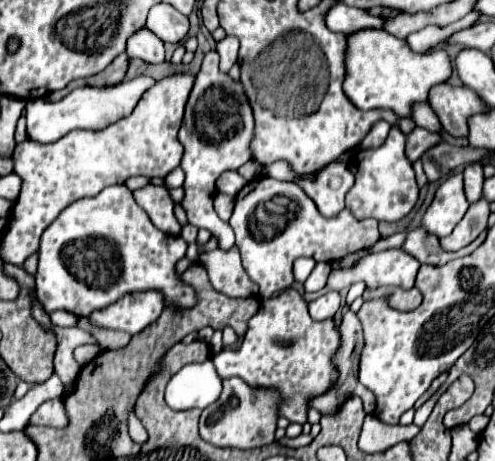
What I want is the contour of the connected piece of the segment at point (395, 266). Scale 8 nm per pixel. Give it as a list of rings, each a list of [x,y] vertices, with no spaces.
[[[386,249],[386,251],[380,251],[380,253],[374,253],[374,255],[366,255],[364,259],[358,261],[356,267],[352,269],[334,269],[328,277],[328,283],[316,291],[316,293],[304,293],[304,299],[306,301],[314,301],[318,299],[322,293],[328,293],[328,291],[342,291],[346,287],[350,287],[352,283],[356,281],[364,281],[368,287],[378,287],[378,285],[396,285],[396,287],[402,287],[402,289],[410,289],[414,287],[414,277],[420,269],[420,263],[410,257],[406,251],[402,249]]]

